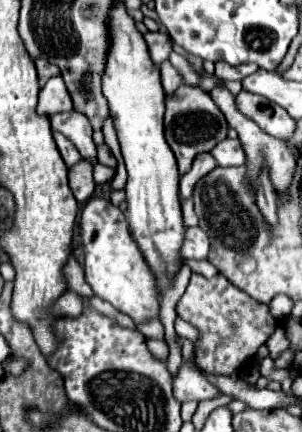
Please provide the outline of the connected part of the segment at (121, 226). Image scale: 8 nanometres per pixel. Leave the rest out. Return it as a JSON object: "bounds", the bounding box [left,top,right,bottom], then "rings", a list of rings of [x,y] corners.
{"bounds":[82,198,160,324],"rings":[[[94,198],[82,212],[82,248],[84,248],[84,276],[92,292],[108,300],[116,310],[142,324],[156,318],[160,312],[158,288],[154,286],[154,274],[146,266],[142,252],[130,236],[126,216],[110,200]]]}

